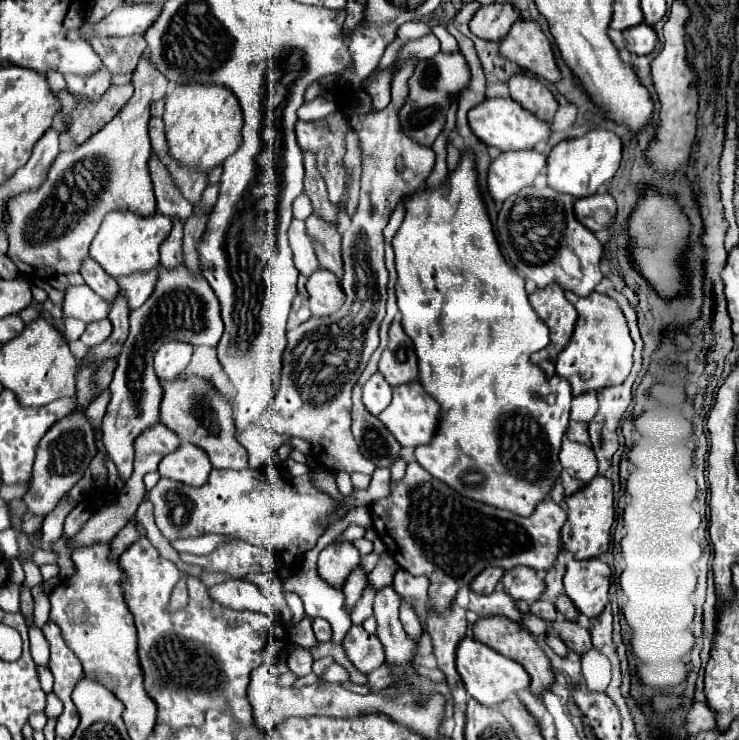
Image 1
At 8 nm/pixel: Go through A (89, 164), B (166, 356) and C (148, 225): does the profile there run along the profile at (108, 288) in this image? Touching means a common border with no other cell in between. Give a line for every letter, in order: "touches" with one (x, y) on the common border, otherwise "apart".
A: touches (82, 263)
B: apart
C: touches (102, 267)

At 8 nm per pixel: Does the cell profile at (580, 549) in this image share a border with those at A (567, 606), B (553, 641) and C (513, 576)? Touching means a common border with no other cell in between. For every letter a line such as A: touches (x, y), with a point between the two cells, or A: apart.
A: apart
B: apart
C: apart

